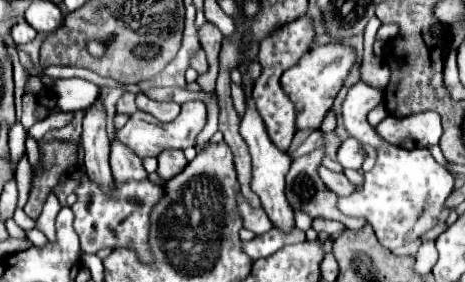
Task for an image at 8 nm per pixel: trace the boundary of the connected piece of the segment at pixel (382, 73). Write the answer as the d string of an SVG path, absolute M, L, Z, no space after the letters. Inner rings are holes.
M373 16L364 31L364 50L363 50L363 63L361 63L361 81L365 81L371 87L377 89L385 89L385 85L389 83L389 67L385 65L383 57L377 57L373 53L373 44L375 36L382 25L381 21Z

